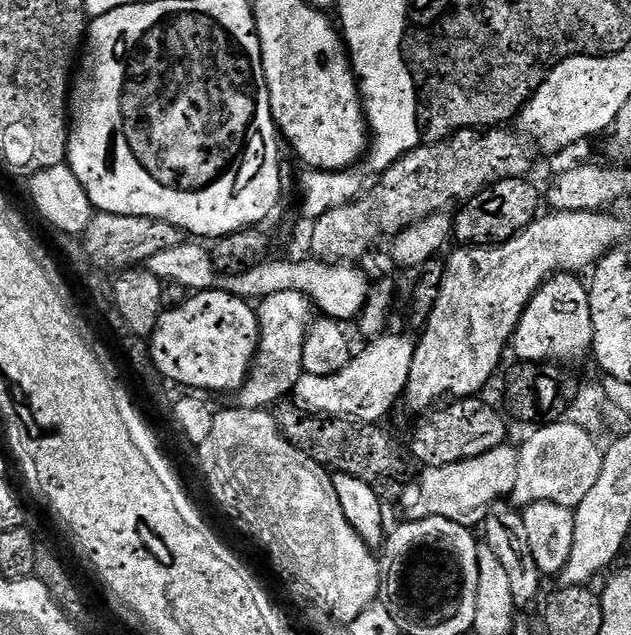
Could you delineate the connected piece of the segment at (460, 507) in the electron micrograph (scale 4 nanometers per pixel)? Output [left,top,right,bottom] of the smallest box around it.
[402,444,519,528]

